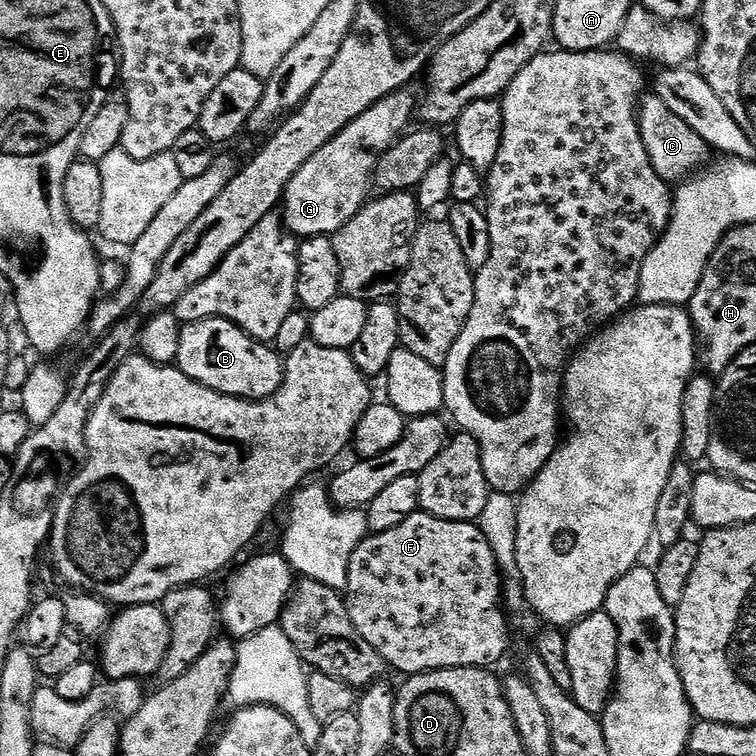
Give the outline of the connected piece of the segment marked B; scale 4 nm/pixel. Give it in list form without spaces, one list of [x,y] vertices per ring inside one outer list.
[[[217,316],[181,327],[175,367],[180,368],[182,374],[186,374],[194,382],[198,382],[218,394],[237,396],[240,400],[270,398],[278,391],[284,381],[284,360],[275,347],[269,346],[263,340],[255,340],[252,336],[246,335],[236,324],[231,324],[229,320],[223,320]]]

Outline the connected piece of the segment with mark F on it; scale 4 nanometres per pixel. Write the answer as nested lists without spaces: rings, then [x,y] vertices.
[[[417,510],[406,518],[406,522],[394,526],[394,530],[382,530],[365,536],[363,542],[354,550],[350,558],[350,574],[346,577],[346,603],[350,622],[354,622],[354,630],[382,654],[385,665],[389,669],[397,668],[405,677],[416,676],[419,672],[433,672],[443,668],[486,668],[491,669],[508,652],[508,632],[510,636],[510,619],[502,603],[501,573],[490,542],[476,522],[450,522],[442,518],[434,518],[430,514]]]

